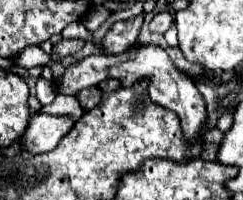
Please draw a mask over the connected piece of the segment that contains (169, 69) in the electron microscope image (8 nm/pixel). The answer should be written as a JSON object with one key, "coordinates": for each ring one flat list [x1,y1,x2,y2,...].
{"coordinates":[[141,46,135,52,85,56,83,60,77,60,77,62,73,62,73,64,69,64,65,68,63,76,57,80,57,92,75,96,79,90,95,86,95,84,99,84,103,80,109,80,109,78,121,80,123,86,131,86,131,84,139,82,141,78,149,78,151,80,151,86,149,86,151,100,165,106,165,108,169,108,169,110,175,110,179,114,181,126,183,126,183,132,185,132,187,140,197,138,199,128,205,124,205,118,207,118,205,100,197,92,195,84,175,68,175,64,171,62,171,58,167,56,167,52,163,48,159,48,159,46]]}

